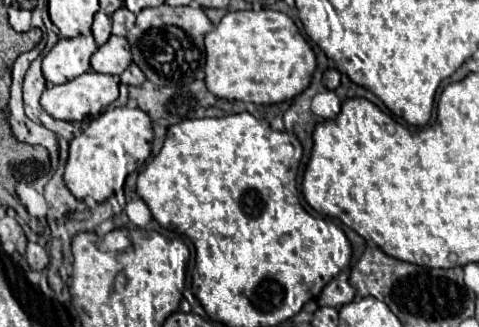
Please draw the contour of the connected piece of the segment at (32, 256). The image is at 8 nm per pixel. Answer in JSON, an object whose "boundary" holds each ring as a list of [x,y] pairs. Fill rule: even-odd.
{"boundary":[[[28,243],[28,247],[26,247],[26,261],[28,261],[28,265],[34,271],[42,271],[50,263],[50,255],[38,243]]]}

